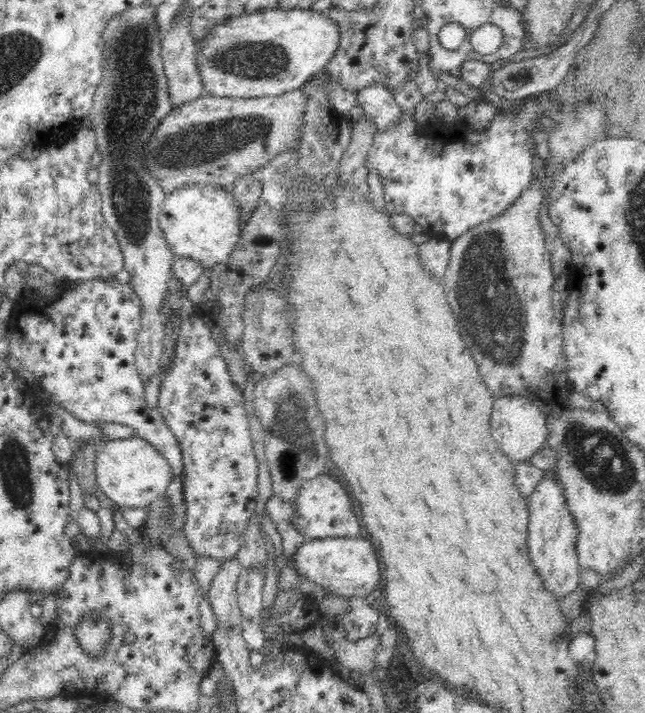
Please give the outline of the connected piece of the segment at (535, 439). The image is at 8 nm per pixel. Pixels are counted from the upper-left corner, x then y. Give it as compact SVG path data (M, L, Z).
M520 395L501 396L494 399L494 408L490 416L490 430L498 448L512 461L528 460L547 441L547 416L532 400Z

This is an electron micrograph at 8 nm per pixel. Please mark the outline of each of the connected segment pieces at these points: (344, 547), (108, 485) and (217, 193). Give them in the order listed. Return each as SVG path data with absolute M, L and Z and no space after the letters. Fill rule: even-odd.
M322 538L306 541L298 548L298 552L291 557L293 568L297 574L311 580L334 593L336 597L348 597L349 599L362 600L360 596L366 596L366 592L374 591L380 587L380 564L378 556L374 552L376 548L368 539L360 538Z
M134 436L106 442L97 450L97 486L118 507L147 507L164 498L173 477L168 461L147 440Z
M188 184L162 203L159 223L170 250L179 257L191 258L204 269L212 269L230 258L230 253L239 243L242 228L239 227L241 212L230 190L209 184Z

